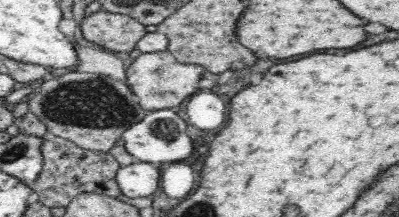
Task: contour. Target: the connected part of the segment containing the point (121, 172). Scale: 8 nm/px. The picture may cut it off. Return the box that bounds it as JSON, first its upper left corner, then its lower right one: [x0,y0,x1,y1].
[116,162,160,198]

